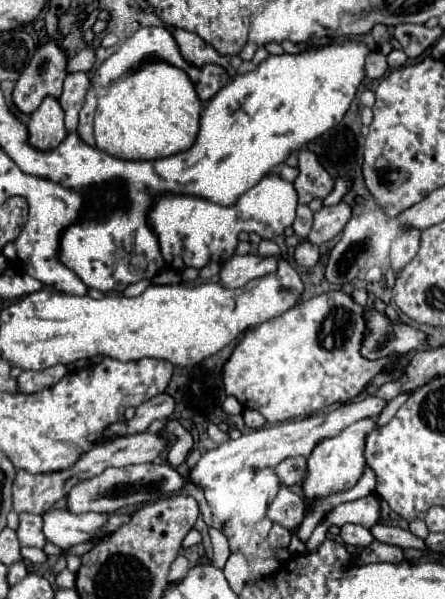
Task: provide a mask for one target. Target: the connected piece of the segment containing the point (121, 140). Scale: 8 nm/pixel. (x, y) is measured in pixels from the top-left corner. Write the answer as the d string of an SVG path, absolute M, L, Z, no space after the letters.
M143 62L97 90L97 148L121 160L157 160L189 150L199 132L201 100L185 70L163 62Z

